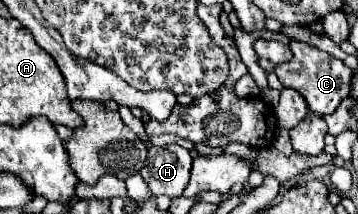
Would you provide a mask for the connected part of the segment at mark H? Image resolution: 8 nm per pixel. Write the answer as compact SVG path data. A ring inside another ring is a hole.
M170 144L164 148L152 146L148 148L148 158L140 176L148 184L154 196L182 196L184 188L190 180L192 156L186 148Z

